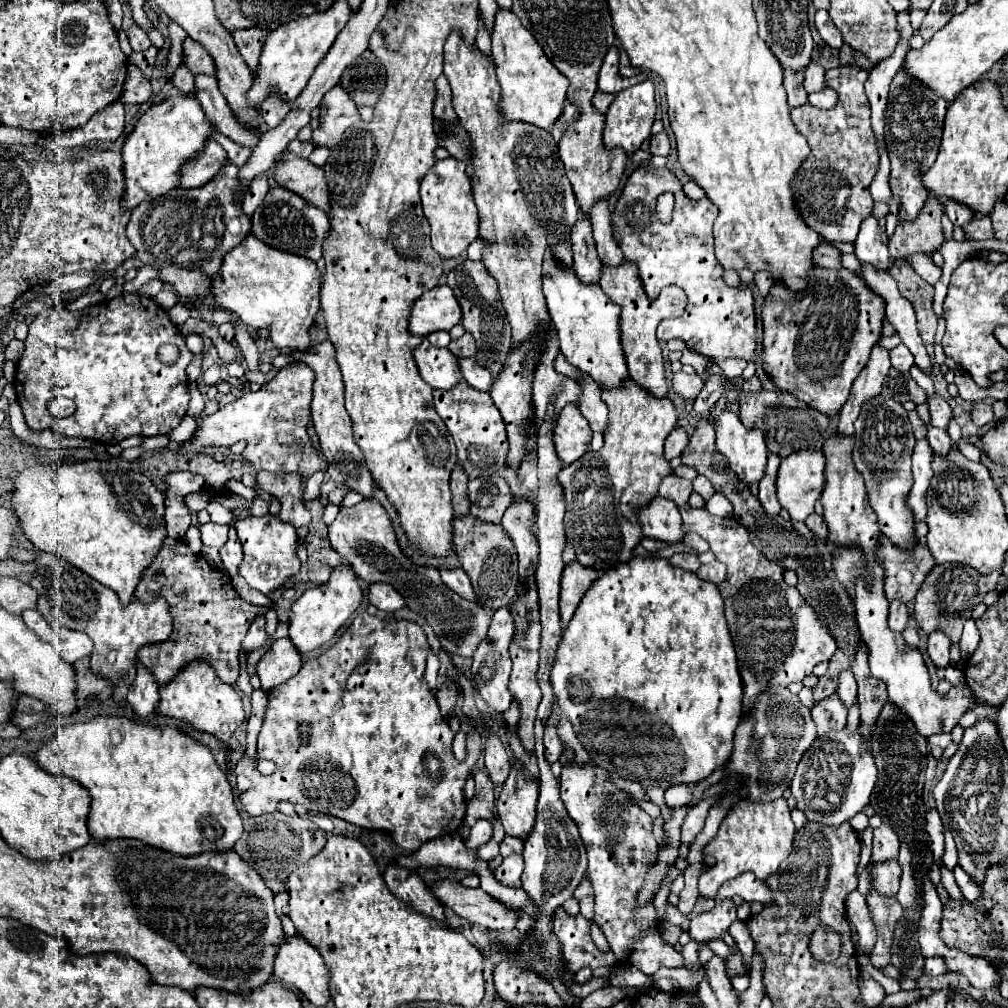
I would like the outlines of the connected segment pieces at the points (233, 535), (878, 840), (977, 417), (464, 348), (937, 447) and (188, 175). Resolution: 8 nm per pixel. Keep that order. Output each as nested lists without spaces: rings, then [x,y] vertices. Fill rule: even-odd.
[[[235,527],[229,529],[229,541],[219,549],[219,553],[221,553],[221,559],[223,559],[223,569],[231,577],[237,577],[237,567],[239,567],[239,563],[243,559],[243,549],[241,549]]]
[[[881,825],[873,831],[873,861],[893,859],[899,853],[899,837],[887,825]]]
[[[979,401],[979,403],[975,403],[973,405],[973,409],[971,409],[971,419],[973,419],[973,423],[975,425],[985,425],[985,423],[991,423],[991,421],[995,421],[995,415],[993,415],[993,407],[991,405],[987,405],[987,403],[983,403],[983,401]]]
[[[465,333],[463,337],[459,339],[451,339],[449,343],[449,349],[455,357],[473,357],[477,353],[477,347],[475,347],[475,339],[471,333]]]
[[[931,425],[927,431],[927,441],[929,441],[931,449],[939,455],[947,455],[947,451],[951,449],[951,439],[949,439],[949,433],[945,429]]]
[[[207,139],[205,143],[205,149],[189,159],[183,169],[181,169],[181,177],[179,177],[179,187],[183,189],[191,189],[191,187],[201,187],[203,183],[207,183],[217,171],[219,167],[223,167],[223,163],[227,163],[227,153],[225,149],[213,141],[213,139]]]

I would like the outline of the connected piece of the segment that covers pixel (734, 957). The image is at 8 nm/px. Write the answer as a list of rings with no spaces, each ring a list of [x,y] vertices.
[[[737,945],[731,947],[731,953],[725,959],[725,969],[727,969],[729,977],[737,977],[737,975],[745,975],[747,973],[747,965],[743,963],[743,955],[741,955]]]

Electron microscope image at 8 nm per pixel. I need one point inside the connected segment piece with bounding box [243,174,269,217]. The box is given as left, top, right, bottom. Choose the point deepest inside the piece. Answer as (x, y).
(260, 185)

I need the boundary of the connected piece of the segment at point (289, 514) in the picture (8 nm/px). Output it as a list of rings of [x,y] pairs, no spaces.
[[[259,471],[257,473],[257,485],[263,491],[269,491],[281,501],[281,511],[279,517],[293,527],[307,527],[311,523],[311,513],[303,503],[303,493],[305,493],[305,477],[297,473],[267,473]]]

